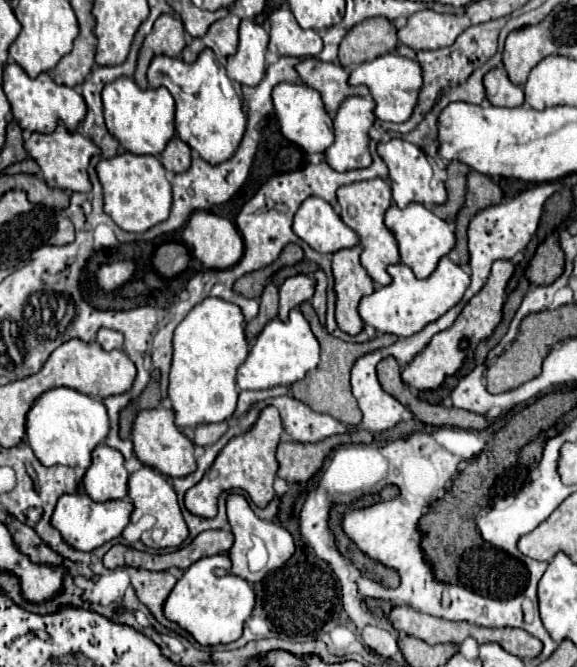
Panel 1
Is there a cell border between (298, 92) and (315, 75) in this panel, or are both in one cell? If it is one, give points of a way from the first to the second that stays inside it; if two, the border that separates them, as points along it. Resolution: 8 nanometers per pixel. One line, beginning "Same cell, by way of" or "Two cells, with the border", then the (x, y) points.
Two cells, with the border (300, 81), (318, 91), (322, 96), (326, 111), (333, 118)

